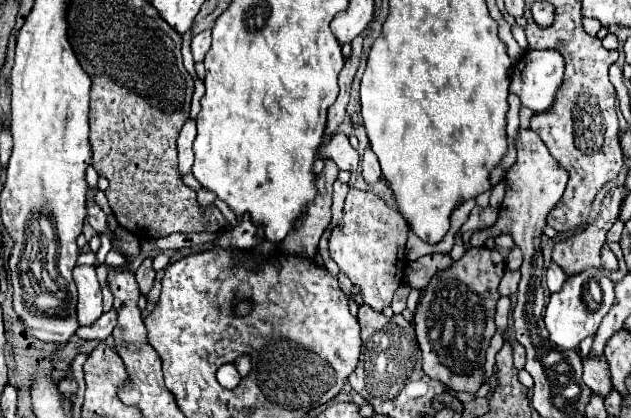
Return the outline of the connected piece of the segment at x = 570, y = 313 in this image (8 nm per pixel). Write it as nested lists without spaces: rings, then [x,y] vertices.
[[[587,269],[587,273],[579,273],[569,277],[559,293],[549,297],[545,307],[545,325],[549,331],[549,339],[561,349],[575,349],[585,337],[595,335],[603,317],[609,313],[613,303],[613,281],[601,269]]]

